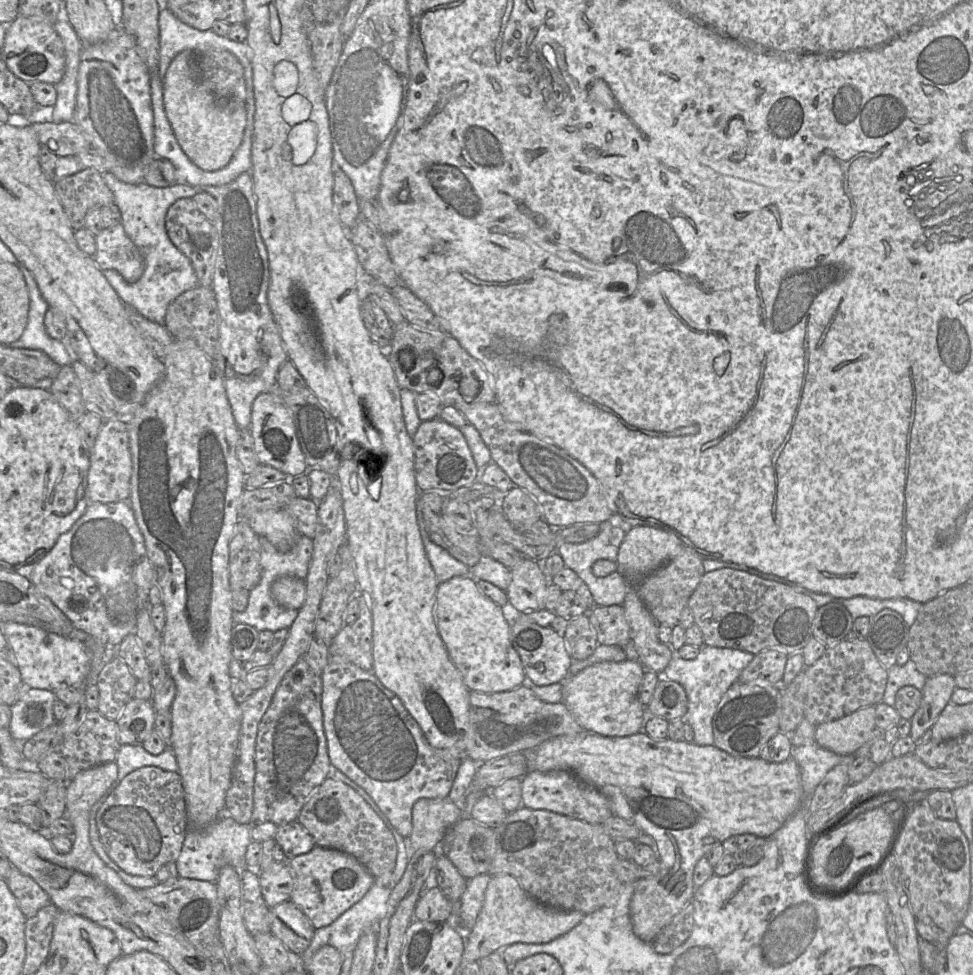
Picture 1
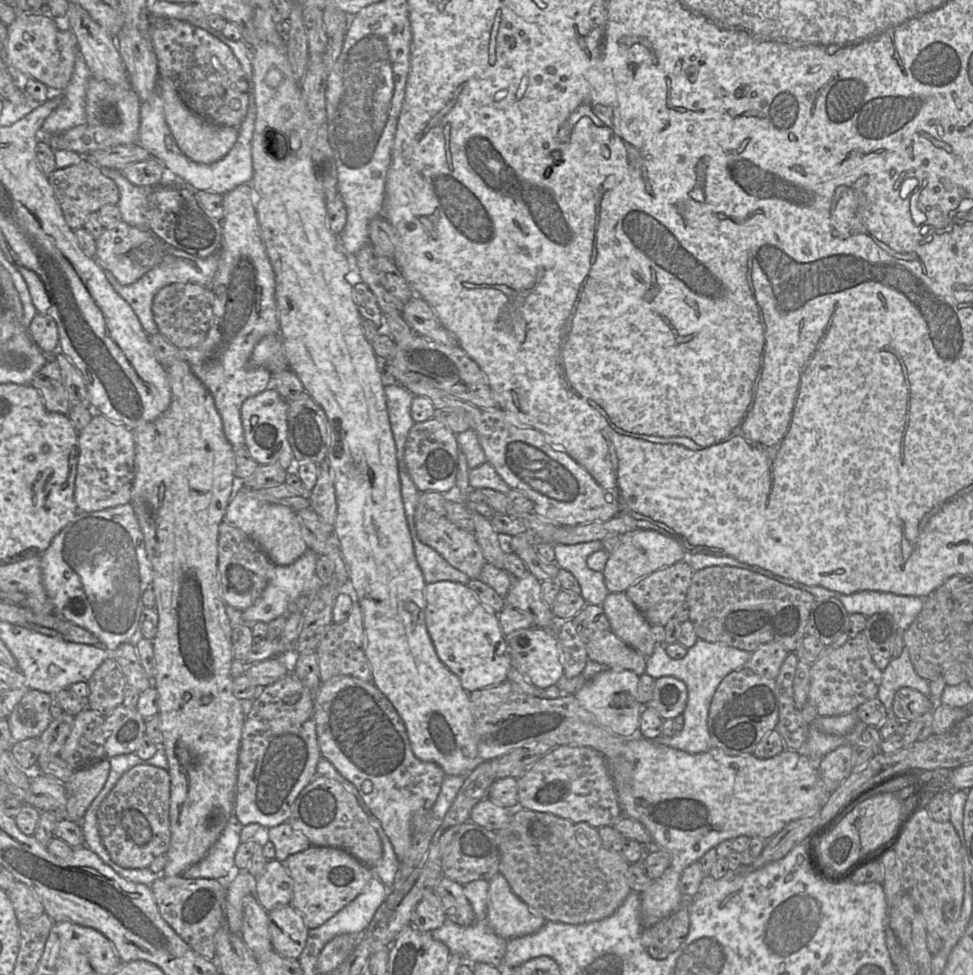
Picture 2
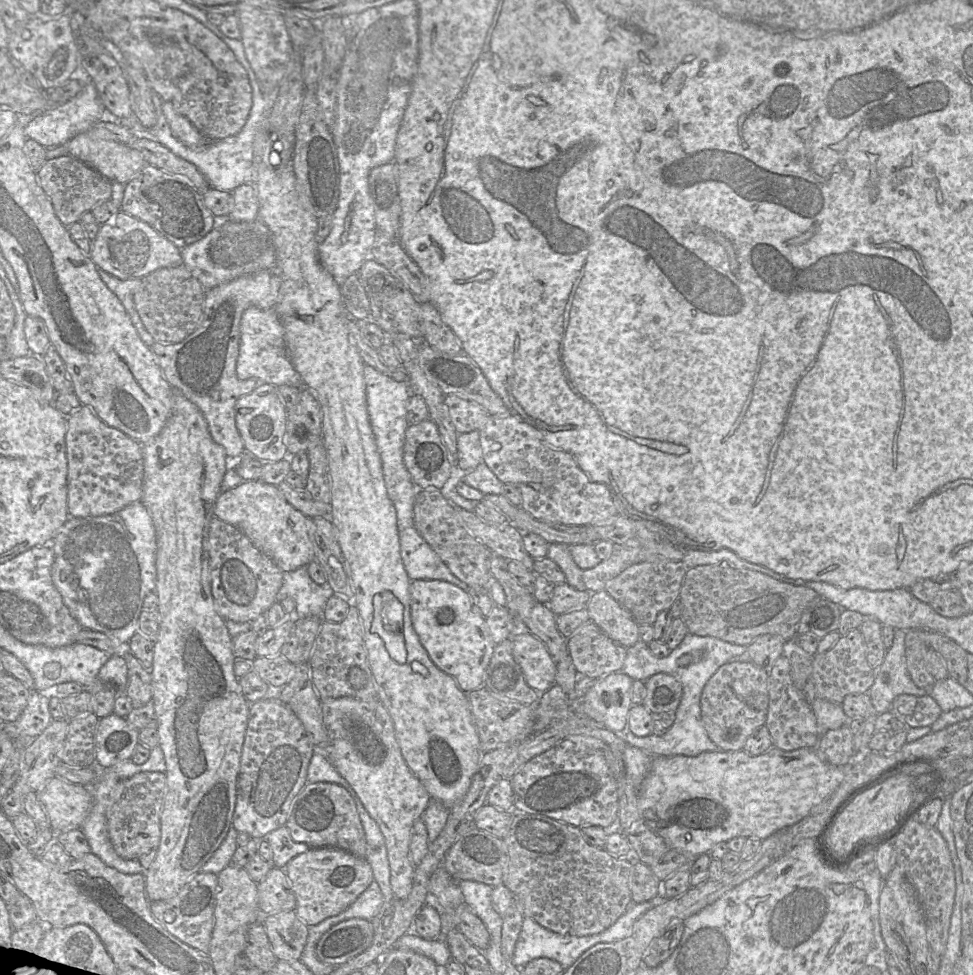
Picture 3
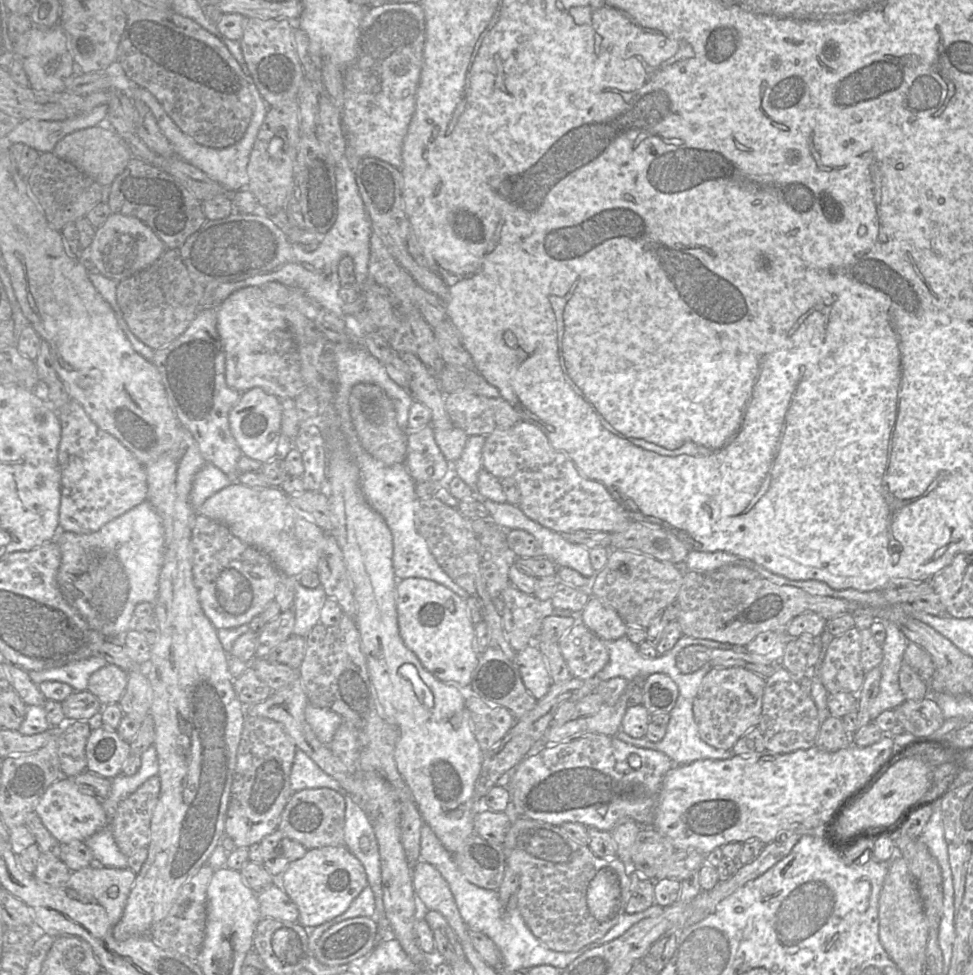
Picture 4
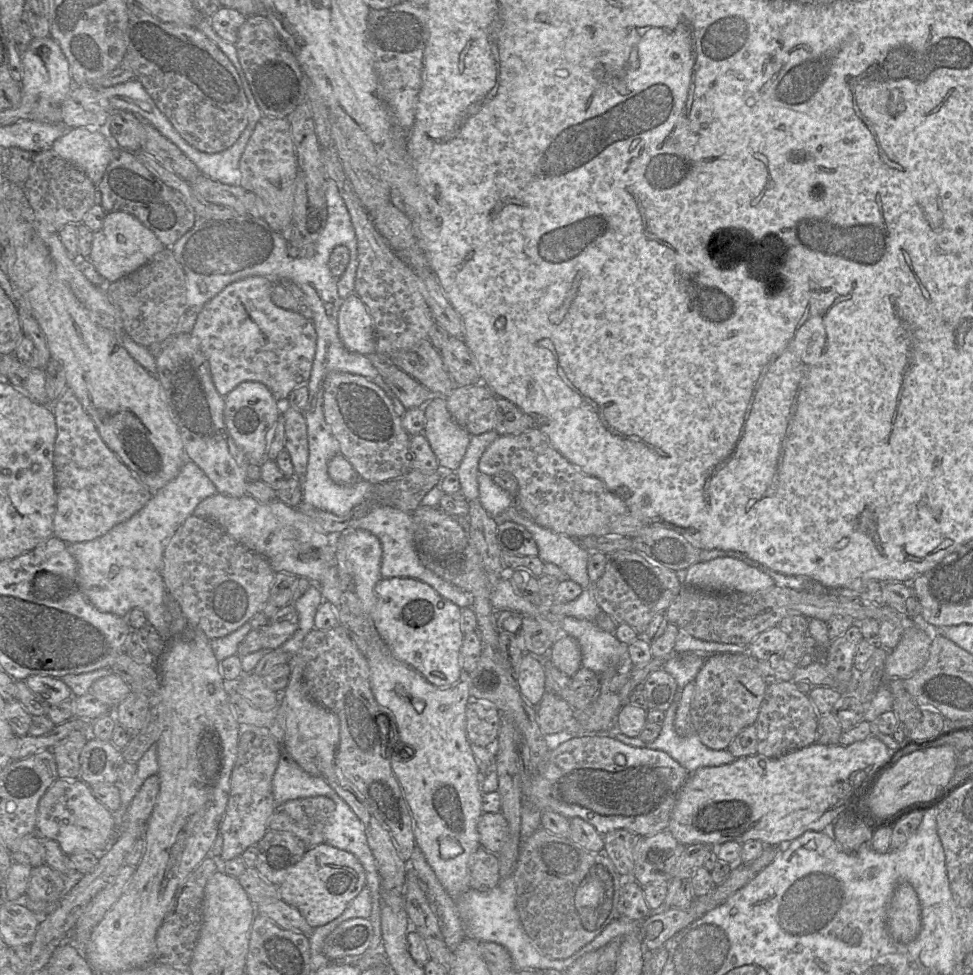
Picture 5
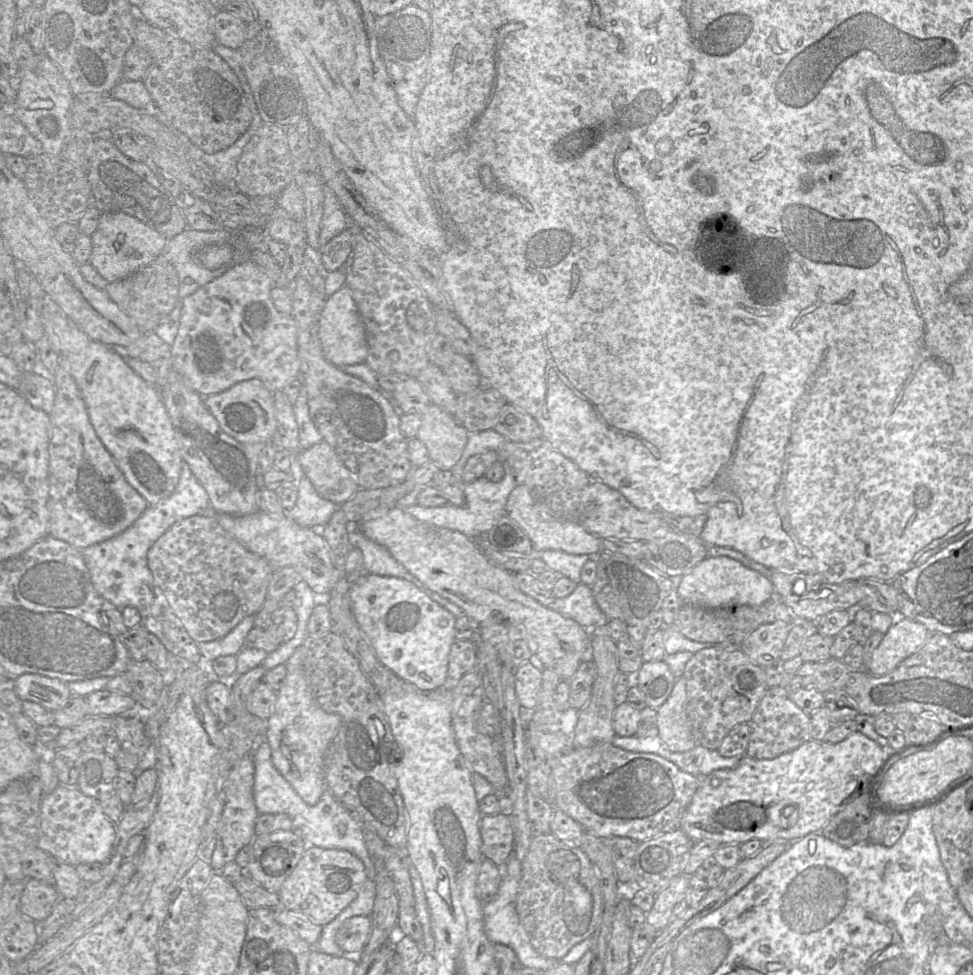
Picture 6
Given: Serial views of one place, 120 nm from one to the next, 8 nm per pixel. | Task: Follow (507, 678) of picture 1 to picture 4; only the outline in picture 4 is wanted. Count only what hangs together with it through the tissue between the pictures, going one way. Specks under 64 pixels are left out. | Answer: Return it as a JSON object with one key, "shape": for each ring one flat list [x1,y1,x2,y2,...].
{"shape":[[407,578,396,584,396,609,401,639,417,656,422,666,441,682,467,689,479,659,479,655,473,650,475,625,468,618,467,601,432,580]]}

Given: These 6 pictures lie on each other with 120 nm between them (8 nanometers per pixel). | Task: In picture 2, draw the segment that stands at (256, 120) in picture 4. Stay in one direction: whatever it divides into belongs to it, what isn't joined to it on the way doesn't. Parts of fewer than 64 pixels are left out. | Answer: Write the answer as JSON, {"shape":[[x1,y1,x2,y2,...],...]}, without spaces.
{"shape":[[153,91,151,96,141,103,138,143,152,157,163,164,166,174,161,182,162,185,175,185,186,188,194,194,196,191,202,190,225,195,237,186,249,183,252,180,251,143,255,129,256,113,254,93,251,93,247,115,238,128,239,134,231,150,222,159,212,164,200,164,189,159,179,149,164,117,163,97]]}

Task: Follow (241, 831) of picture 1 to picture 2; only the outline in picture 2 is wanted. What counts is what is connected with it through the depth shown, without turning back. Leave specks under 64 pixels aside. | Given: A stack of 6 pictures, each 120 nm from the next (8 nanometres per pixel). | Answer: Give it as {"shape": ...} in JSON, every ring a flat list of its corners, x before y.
{"shape":[[233,814,216,843,199,862,190,866,181,876,207,878,223,882,235,866,234,858,241,842,243,825]]}

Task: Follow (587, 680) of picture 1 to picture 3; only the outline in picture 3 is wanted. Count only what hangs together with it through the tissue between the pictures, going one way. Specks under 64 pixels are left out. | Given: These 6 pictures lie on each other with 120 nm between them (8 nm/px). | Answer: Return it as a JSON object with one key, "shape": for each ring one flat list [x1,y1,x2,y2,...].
{"shape":[[621,672,599,678,580,700,584,713,609,731,628,728,633,679]]}

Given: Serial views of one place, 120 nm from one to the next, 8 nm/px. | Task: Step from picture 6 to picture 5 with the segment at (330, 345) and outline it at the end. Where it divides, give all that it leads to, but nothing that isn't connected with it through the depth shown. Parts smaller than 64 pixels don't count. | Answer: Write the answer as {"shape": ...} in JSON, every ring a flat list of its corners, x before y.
{"shape":[[355,293,343,300,339,309,338,333,344,346,350,351,365,356,376,352,372,317]]}

